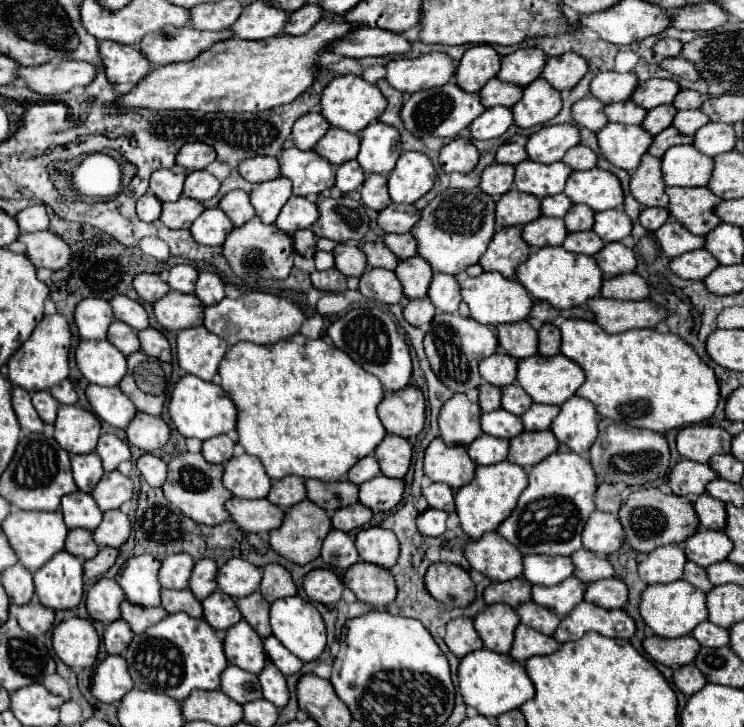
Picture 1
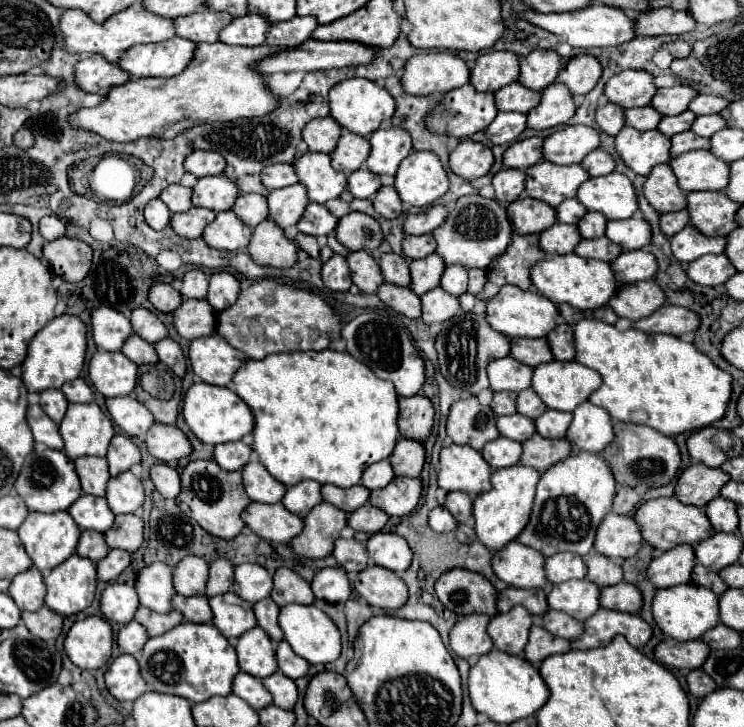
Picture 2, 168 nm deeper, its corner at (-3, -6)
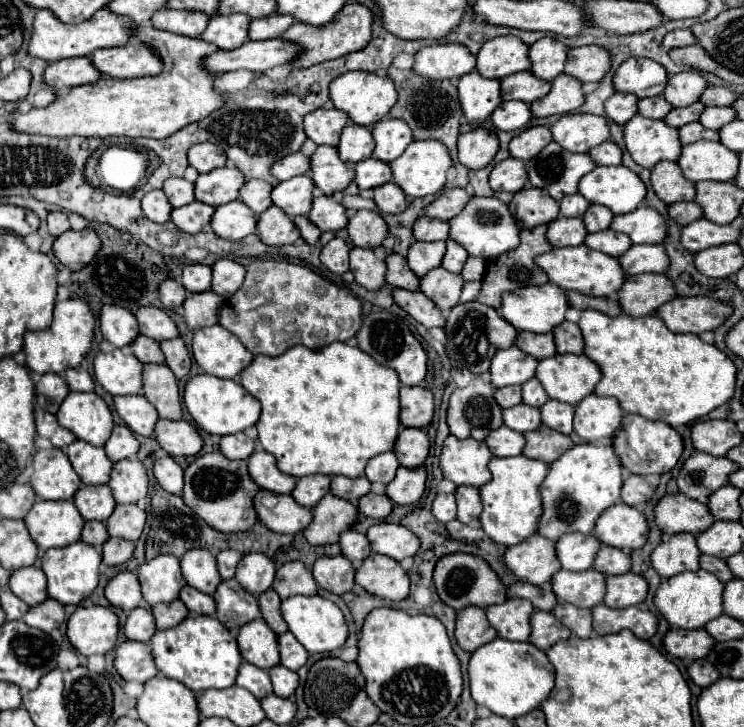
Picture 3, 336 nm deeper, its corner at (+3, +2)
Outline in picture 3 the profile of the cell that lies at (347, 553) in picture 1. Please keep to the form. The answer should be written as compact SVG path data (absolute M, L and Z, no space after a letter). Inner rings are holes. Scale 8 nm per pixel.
M353 529L343 533L339 545L341 545L341 553L353 563L359 563L359 561L363 561L363 559L367 559L371 555L369 539L363 533L353 531Z

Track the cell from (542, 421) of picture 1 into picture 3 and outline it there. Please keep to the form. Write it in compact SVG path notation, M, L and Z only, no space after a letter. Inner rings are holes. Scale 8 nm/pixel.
M549 399L543 407L541 407L541 417L543 417L543 425L569 435L573 431L571 423L573 423L573 413L575 407L569 403L561 403L561 401L553 401Z

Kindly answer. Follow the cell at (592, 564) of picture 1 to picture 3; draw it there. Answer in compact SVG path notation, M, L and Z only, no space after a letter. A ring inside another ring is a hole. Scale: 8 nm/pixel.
M601 545L597 557L595 557L595 569L605 575L621 575L631 569L631 557L627 551Z

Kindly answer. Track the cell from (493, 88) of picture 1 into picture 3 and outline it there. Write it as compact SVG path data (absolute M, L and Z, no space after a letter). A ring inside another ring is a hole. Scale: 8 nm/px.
M531 71L513 73L511 77L501 79L501 93L505 101L519 99L525 103L533 103L535 99L545 97L549 89L551 89L551 83L537 79Z

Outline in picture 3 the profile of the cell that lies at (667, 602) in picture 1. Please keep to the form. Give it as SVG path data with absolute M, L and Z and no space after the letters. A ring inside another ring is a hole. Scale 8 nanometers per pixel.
M705 569L683 571L671 579L661 581L655 593L655 605L671 625L677 625L679 629L701 629L701 627L689 627L689 625L705 627L711 619L723 613L723 587L725 585Z

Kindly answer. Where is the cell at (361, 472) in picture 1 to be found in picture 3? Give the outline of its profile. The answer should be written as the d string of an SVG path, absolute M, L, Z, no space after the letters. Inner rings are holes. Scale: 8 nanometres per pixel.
M393 451L389 453L383 453L379 457L373 457L369 463L367 463L367 469L365 469L365 475L371 483L391 483L393 477L395 477L395 471L399 467L399 461L395 457Z

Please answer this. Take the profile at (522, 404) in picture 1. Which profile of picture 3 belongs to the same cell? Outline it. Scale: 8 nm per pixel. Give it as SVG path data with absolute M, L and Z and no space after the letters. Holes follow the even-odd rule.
M533 377L527 383L523 383L523 403L531 405L531 407L541 407L547 401L547 393L543 389L543 385Z

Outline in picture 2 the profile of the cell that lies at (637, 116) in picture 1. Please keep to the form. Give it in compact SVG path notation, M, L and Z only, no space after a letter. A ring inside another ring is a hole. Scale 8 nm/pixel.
M637 107L637 109L625 109L625 125L631 125L639 131L647 131L647 129L655 129L657 121L663 115L657 113L653 107Z

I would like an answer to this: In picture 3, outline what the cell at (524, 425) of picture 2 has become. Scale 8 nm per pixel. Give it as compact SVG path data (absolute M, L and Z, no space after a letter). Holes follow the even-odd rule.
M521 403L517 407L503 409L503 421L507 427L511 427L519 433L527 433L527 431L533 431L541 425L541 413L537 407ZM529 421L539 421L539 423L529 423Z

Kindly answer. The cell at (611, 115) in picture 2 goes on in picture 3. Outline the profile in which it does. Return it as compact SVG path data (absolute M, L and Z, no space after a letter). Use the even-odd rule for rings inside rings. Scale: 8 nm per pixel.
M615 93L611 99L605 103L607 117L611 117L615 123L625 125L631 117L637 115L637 97L631 93Z

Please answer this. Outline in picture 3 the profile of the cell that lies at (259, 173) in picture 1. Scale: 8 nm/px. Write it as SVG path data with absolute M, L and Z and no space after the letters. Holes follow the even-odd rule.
M291 153L279 161L275 161L275 165L271 167L273 175L279 179L279 181L287 181L291 177L297 177L297 175L305 175L311 171L311 161L309 157L305 157L303 153Z

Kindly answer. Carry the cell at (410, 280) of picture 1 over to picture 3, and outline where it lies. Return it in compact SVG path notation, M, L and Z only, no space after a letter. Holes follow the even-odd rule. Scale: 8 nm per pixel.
M417 241L411 245L407 261L411 271L417 277L427 275L433 267L439 267L445 255L445 241L433 241L433 243L425 243L425 241Z

